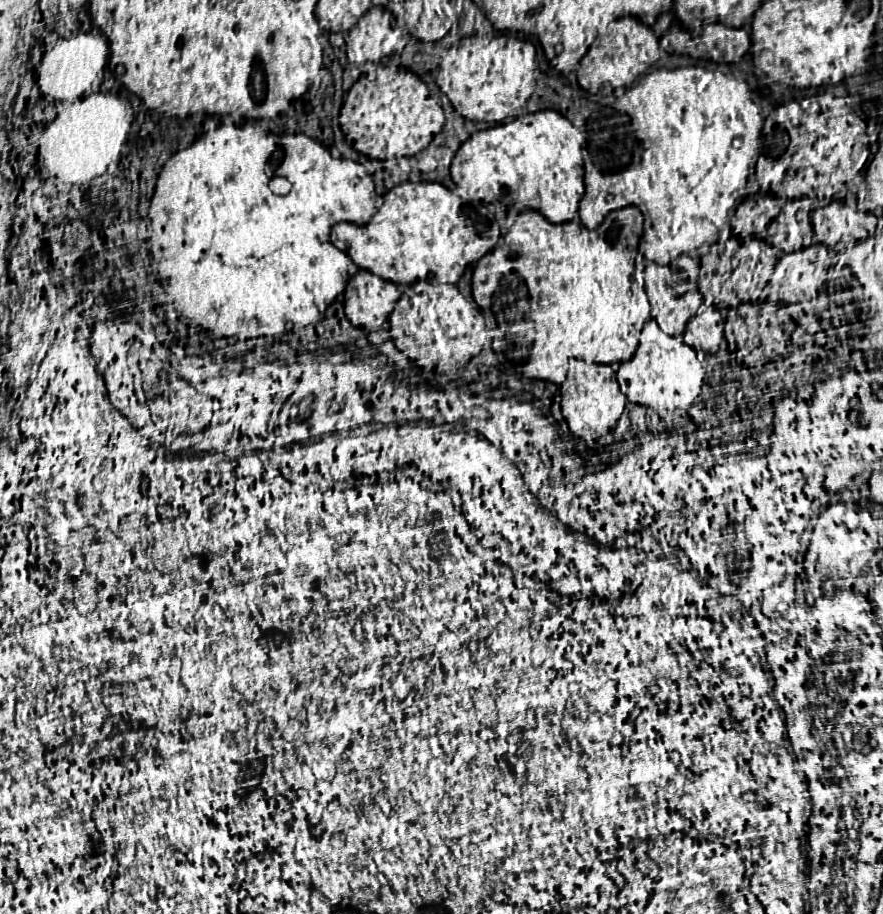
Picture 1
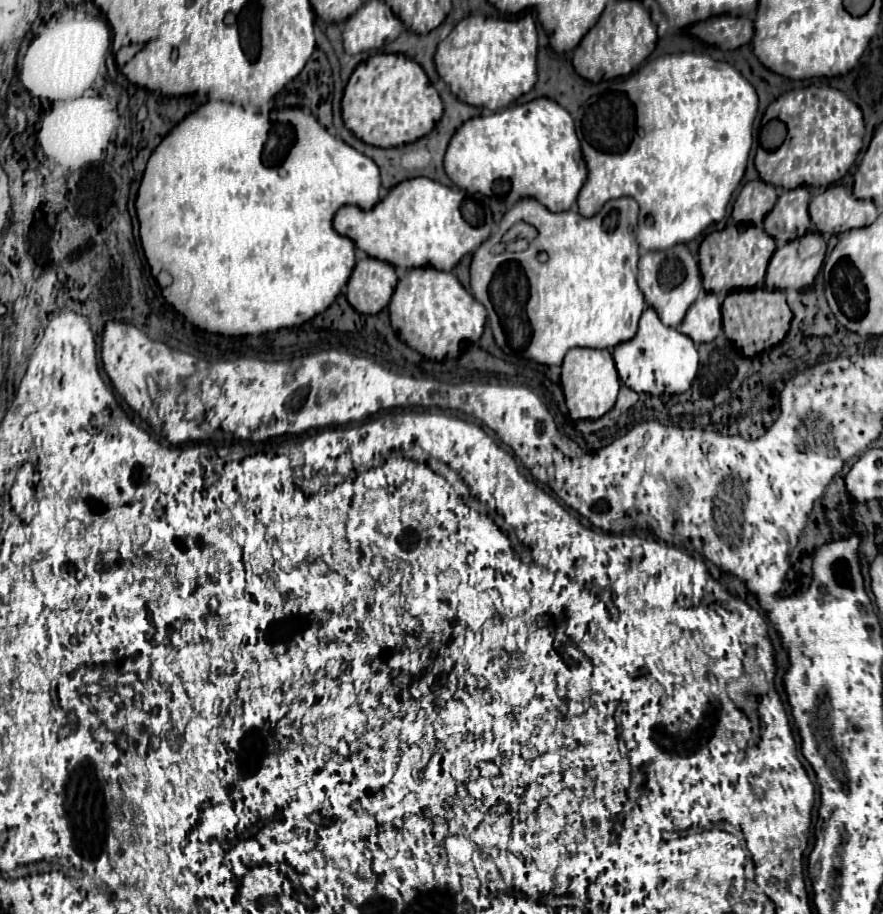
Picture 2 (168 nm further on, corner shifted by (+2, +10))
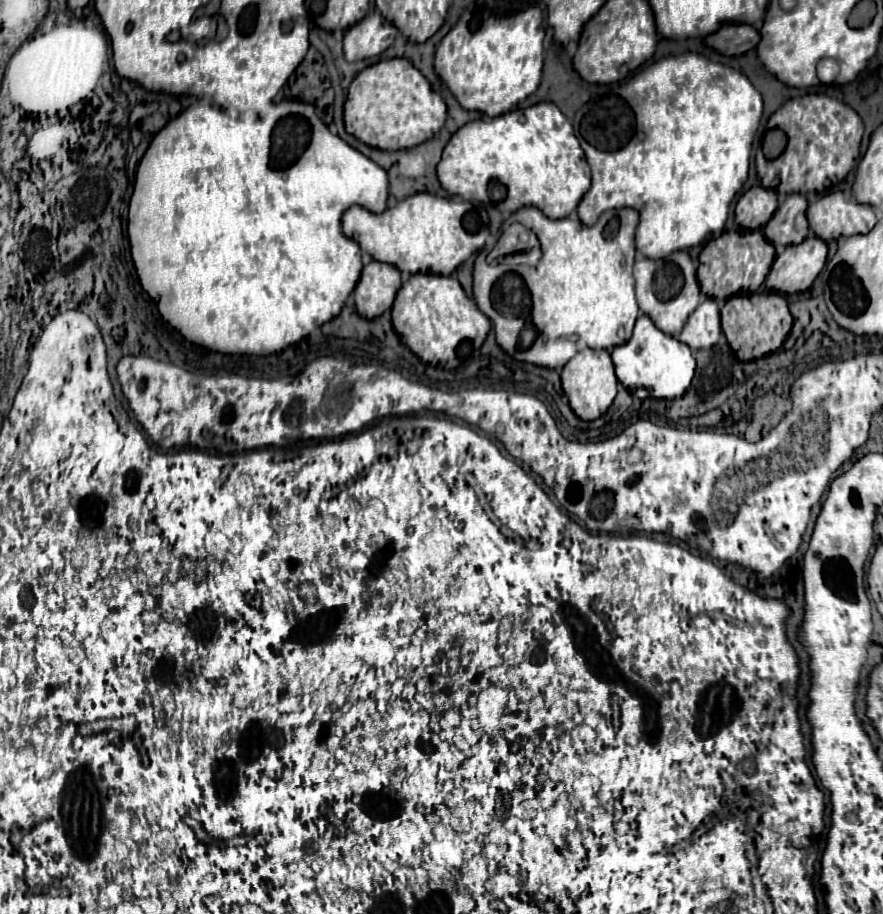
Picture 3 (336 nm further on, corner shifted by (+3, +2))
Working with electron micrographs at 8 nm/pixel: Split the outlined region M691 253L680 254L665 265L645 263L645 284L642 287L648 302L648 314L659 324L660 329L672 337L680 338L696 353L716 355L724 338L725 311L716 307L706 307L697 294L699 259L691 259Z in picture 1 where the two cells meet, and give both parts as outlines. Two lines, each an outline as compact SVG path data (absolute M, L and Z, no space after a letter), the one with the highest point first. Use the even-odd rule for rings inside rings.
M691 253L680 254L673 258L672 262L665 265L645 263L645 284L642 287L648 302L648 314L659 324L660 329L669 333L672 337L682 338L688 322L702 305L701 298L697 294L696 283L698 281L699 259L691 259Z
M700 305L695 315L688 322L682 341L692 347L696 353L716 355L718 346L724 338L725 311L716 307Z

